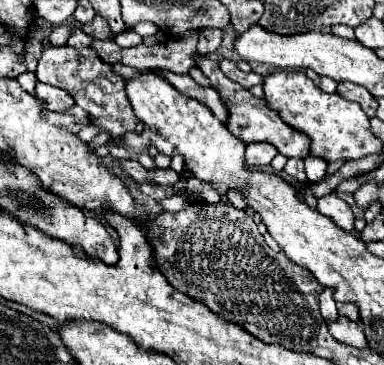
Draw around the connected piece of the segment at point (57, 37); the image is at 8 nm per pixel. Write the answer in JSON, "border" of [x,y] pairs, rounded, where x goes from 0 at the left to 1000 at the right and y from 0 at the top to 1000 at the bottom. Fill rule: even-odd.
{"border":[[[161,66],[161,71],[151,71],[151,77],[141,77],[135,82],[135,115],[151,126],[151,121],[172,121],[177,115],[177,99],[188,93],[188,66]]]}

